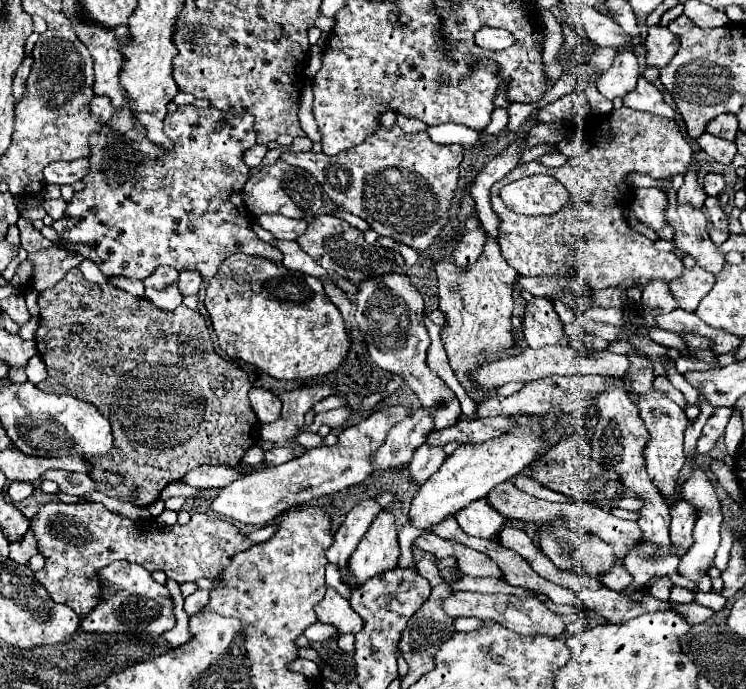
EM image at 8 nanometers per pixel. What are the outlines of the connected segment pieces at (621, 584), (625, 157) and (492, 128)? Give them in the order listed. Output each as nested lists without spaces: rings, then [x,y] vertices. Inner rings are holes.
[[[613,564],[607,572],[601,572],[599,574],[599,578],[601,578],[601,582],[607,586],[607,588],[611,588],[611,590],[615,590],[615,592],[623,592],[631,582],[633,582],[633,578],[631,578],[631,574],[627,572],[627,568],[623,566],[623,564]]]
[[[621,108],[615,110],[609,116],[611,122],[611,130],[609,130],[609,142],[603,142],[599,146],[589,148],[587,154],[581,154],[575,160],[569,160],[565,166],[561,168],[545,168],[539,162],[529,162],[529,164],[519,164],[515,170],[511,170],[503,180],[499,180],[497,184],[493,184],[491,188],[491,206],[493,212],[499,216],[501,224],[499,224],[499,246],[501,246],[501,256],[521,274],[521,276],[541,276],[541,274],[569,274],[567,266],[579,264],[583,262],[583,266],[577,268],[577,274],[583,274],[583,278],[591,284],[593,290],[599,288],[607,288],[607,286],[623,286],[629,288],[633,284],[647,284],[649,280],[657,278],[663,282],[675,280],[681,276],[683,272],[683,264],[681,260],[673,254],[673,252],[661,252],[653,246],[653,240],[645,238],[643,234],[635,234],[627,222],[625,222],[625,210],[629,206],[629,202],[625,202],[621,196],[629,192],[629,184],[625,184],[625,176],[635,170],[639,174],[649,174],[651,178],[669,178],[673,174],[685,174],[689,160],[691,160],[691,146],[689,142],[683,138],[683,134],[679,132],[679,126],[675,124],[675,120],[663,118],[663,116],[655,116],[649,112],[635,112],[631,108]],[[531,174],[549,174],[553,178],[557,178],[569,192],[571,196],[571,204],[563,206],[559,214],[555,216],[519,216],[515,212],[511,212],[503,200],[499,198],[499,190],[523,176],[531,176]],[[575,234],[583,234],[587,236],[587,242],[581,244],[579,240],[575,240]]]
[[[495,108],[495,110],[493,110],[493,120],[491,120],[491,124],[483,130],[483,134],[497,134],[497,132],[501,132],[501,130],[507,126],[507,120],[509,120],[507,108]]]

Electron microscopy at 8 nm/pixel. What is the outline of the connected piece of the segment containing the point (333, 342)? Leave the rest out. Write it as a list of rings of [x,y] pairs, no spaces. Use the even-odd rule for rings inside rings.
[[[233,254],[221,262],[215,278],[207,284],[203,300],[221,350],[241,358],[277,380],[305,380],[325,376],[341,366],[349,350],[349,336],[335,304],[325,296],[323,284],[307,274],[287,270],[261,256]]]

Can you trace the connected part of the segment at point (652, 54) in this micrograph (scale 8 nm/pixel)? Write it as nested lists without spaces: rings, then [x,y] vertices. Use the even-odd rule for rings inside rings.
[[[651,26],[649,36],[645,40],[645,48],[647,48],[647,64],[663,68],[679,48],[679,38],[671,34],[667,26]]]

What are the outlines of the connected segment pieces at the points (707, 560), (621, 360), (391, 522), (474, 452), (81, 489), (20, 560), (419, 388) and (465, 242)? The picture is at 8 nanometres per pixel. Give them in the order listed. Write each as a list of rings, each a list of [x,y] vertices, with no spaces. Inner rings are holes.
[[[695,468],[691,472],[689,480],[685,480],[683,490],[685,490],[685,500],[691,502],[699,510],[699,518],[697,518],[697,524],[693,528],[693,540],[695,540],[695,544],[681,558],[681,562],[679,562],[679,574],[685,576],[685,578],[689,578],[689,580],[693,580],[693,582],[697,582],[705,574],[707,566],[713,562],[715,550],[719,548],[719,542],[721,542],[719,528],[721,528],[723,514],[721,514],[721,502],[717,500],[717,494],[715,494],[715,490],[713,490],[713,486],[711,486],[711,482],[709,482],[709,478],[707,478],[707,474],[703,470]]]
[[[541,346],[537,350],[533,348],[525,348],[521,354],[517,356],[509,356],[509,358],[501,358],[495,362],[489,362],[487,366],[479,366],[479,370],[475,370],[475,382],[479,382],[479,386],[483,386],[483,390],[491,390],[497,386],[503,386],[507,382],[533,382],[545,376],[587,376],[587,374],[599,374],[599,376],[613,376],[613,378],[625,378],[629,374],[629,358],[627,356],[619,356],[613,354],[609,350],[605,352],[577,352],[571,346]]]
[[[381,510],[377,518],[371,522],[357,550],[351,554],[349,570],[359,580],[359,584],[363,584],[365,580],[381,574],[383,570],[395,568],[397,558],[399,542],[395,516],[387,510]]]
[[[515,414],[511,418],[517,416],[527,416],[529,422],[525,426],[513,426],[507,434],[501,434],[481,444],[461,444],[451,456],[447,456],[443,466],[419,488],[417,496],[411,502],[409,518],[413,526],[417,526],[419,530],[427,530],[443,522],[447,516],[453,516],[469,502],[485,498],[493,486],[509,480],[515,474],[521,474],[535,460],[545,436],[545,428],[543,428],[545,416]]]
[[[47,470],[43,476],[43,480],[53,480],[59,484],[59,490],[69,494],[69,496],[81,496],[85,492],[93,492],[95,484],[87,474],[79,474],[79,472],[63,472],[63,470]]]
[[[29,530],[21,542],[11,544],[11,554],[9,554],[9,558],[11,558],[13,562],[17,562],[17,564],[27,564],[27,562],[31,560],[31,556],[37,554],[35,538],[31,538],[31,536],[33,536],[33,532]]]
[[[389,272],[379,278],[367,278],[367,282],[361,282],[357,290],[355,320],[361,334],[365,336],[369,354],[377,366],[401,376],[407,386],[419,396],[423,408],[431,408],[441,402],[441,408],[433,414],[435,430],[453,426],[461,416],[461,408],[455,394],[437,374],[429,370],[425,362],[431,340],[423,324],[423,298],[411,284],[411,280],[405,274]]]
[[[469,218],[467,220],[467,232],[465,232],[463,240],[459,242],[459,246],[455,248],[453,260],[459,266],[475,264],[475,260],[483,252],[483,244],[485,244],[485,234],[479,230],[479,222],[475,218]]]

